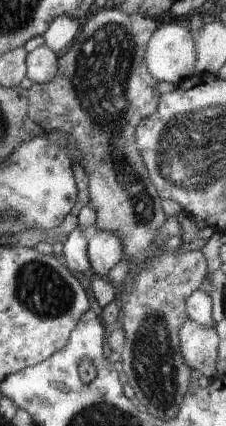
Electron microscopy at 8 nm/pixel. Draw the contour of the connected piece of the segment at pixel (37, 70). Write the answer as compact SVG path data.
M45 45L27 53L27 77L34 84L48 84L56 77L59 55Z

